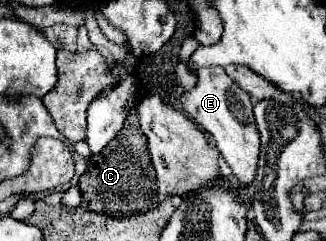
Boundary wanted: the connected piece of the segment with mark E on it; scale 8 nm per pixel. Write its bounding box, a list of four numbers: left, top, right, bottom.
[181,68,259,186]

